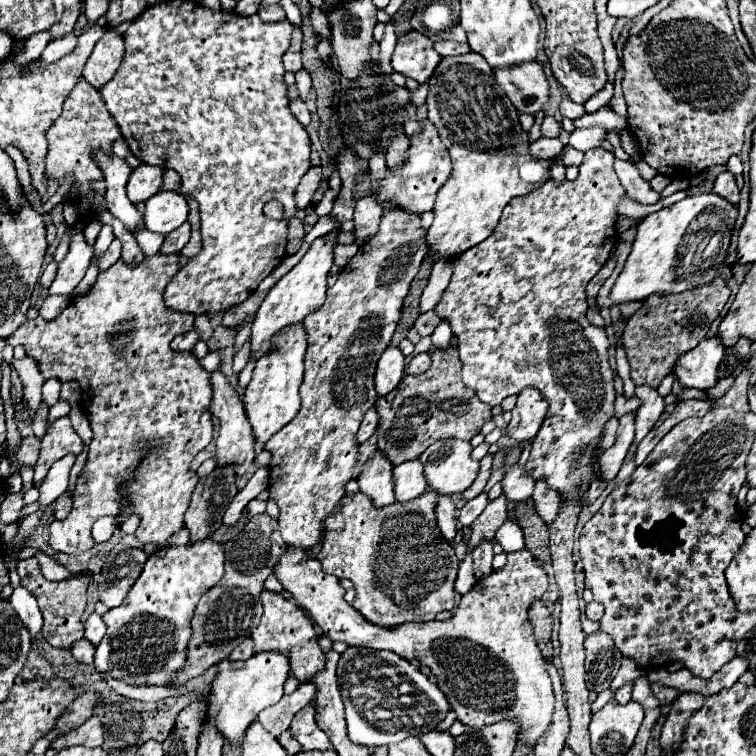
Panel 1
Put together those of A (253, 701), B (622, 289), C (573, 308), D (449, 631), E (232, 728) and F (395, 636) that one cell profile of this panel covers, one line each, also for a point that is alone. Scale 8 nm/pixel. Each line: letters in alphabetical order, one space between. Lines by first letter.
A E
B
C
D F

